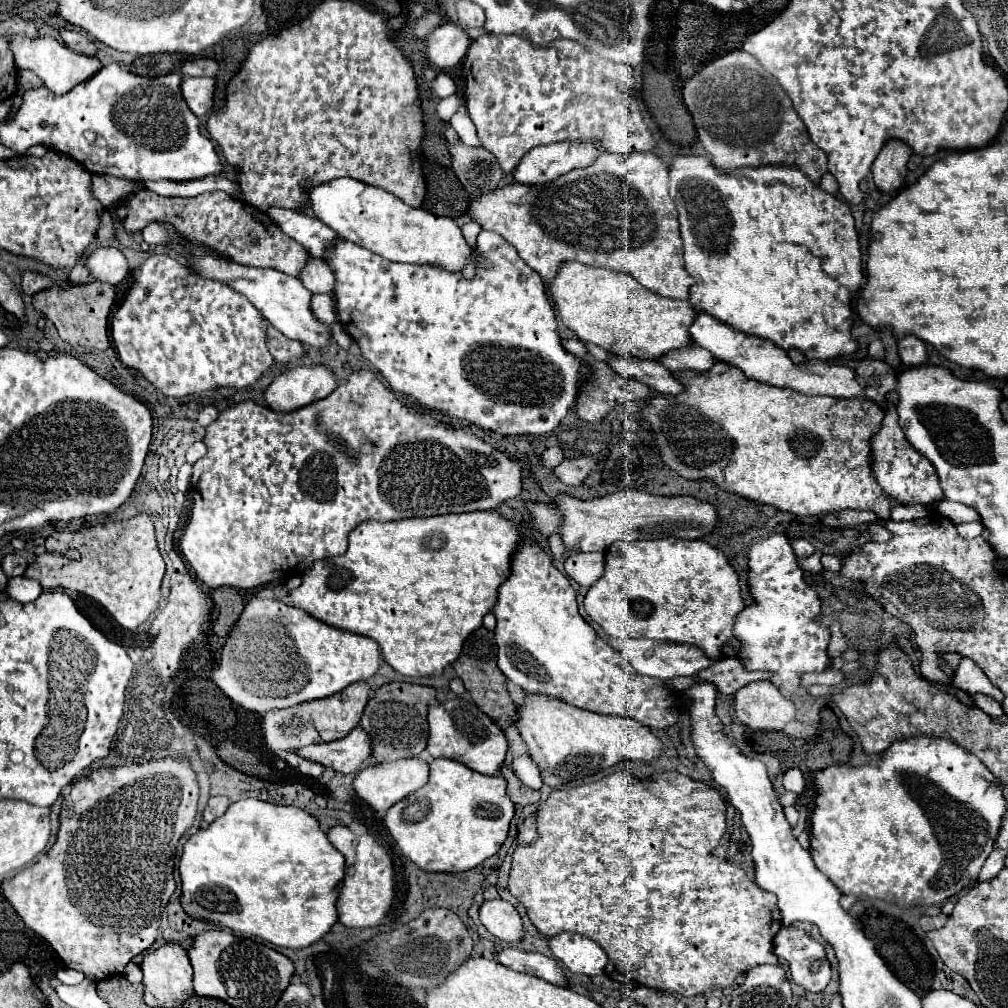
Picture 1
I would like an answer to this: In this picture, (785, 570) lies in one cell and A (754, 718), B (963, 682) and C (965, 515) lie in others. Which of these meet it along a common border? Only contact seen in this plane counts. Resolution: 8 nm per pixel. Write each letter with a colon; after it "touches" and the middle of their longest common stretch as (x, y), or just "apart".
A: touches (778, 688)
B: apart
C: apart

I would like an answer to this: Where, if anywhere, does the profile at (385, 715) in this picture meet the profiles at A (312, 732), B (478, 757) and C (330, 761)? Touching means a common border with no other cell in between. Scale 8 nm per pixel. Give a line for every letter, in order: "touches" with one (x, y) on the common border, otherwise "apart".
A: touches (364, 707)
B: touches (427, 723)
C: touches (368, 738)

